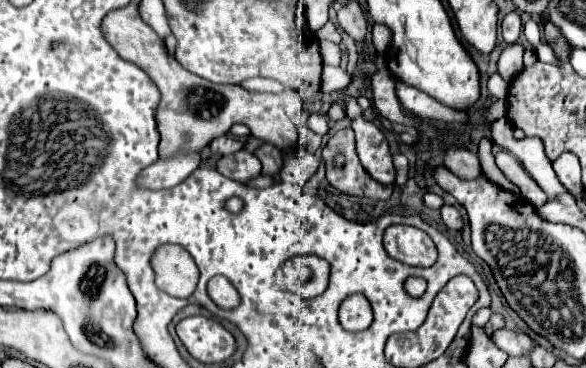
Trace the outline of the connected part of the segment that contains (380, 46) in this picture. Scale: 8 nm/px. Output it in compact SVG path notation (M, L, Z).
M374 24L374 30L372 30L372 46L376 52L386 52L388 46L392 42L392 30L386 28L384 24Z

